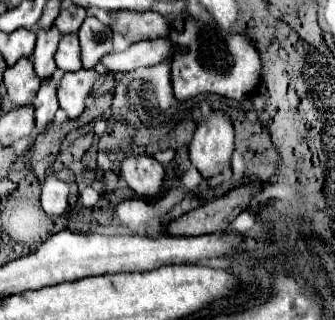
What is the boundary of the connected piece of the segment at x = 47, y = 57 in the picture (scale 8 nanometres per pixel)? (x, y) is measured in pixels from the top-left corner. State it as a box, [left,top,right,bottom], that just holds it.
[32,27,62,81]

